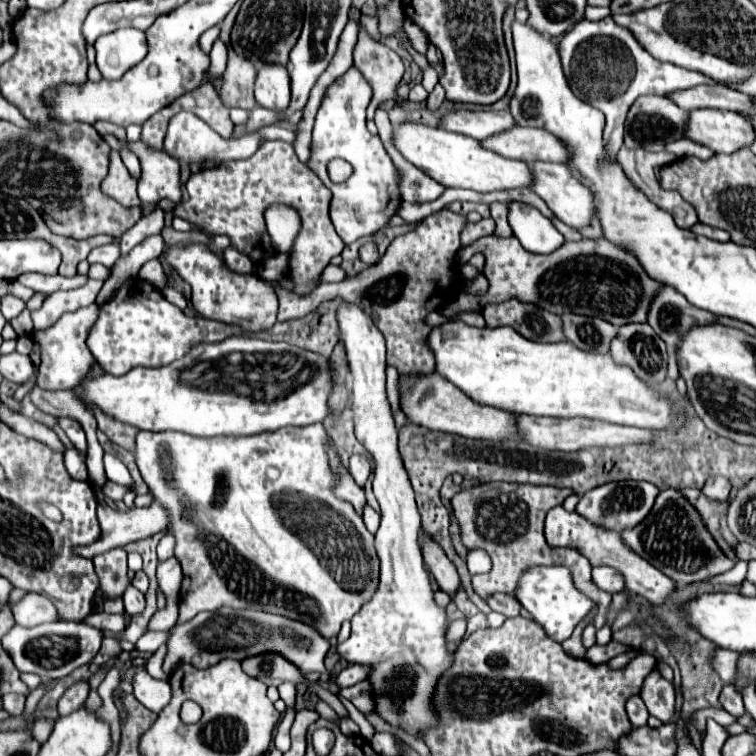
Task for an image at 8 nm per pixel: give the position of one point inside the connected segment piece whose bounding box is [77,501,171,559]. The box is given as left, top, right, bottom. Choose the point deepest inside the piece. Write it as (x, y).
(118, 528)

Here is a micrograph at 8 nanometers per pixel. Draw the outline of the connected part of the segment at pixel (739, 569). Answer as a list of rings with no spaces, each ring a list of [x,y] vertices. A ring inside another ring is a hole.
[[[739,561],[733,569],[725,571],[723,575],[717,575],[717,577],[707,579],[707,583],[709,585],[729,585],[729,587],[733,587],[733,585],[743,583],[745,581],[745,575],[747,575],[747,563],[745,561]]]

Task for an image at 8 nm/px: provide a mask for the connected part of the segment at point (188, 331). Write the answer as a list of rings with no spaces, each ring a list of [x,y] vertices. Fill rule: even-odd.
[[[131,279],[99,307],[99,317],[89,331],[87,347],[107,373],[125,375],[133,367],[165,367],[183,359],[189,349],[199,343],[219,343],[233,335],[245,337],[247,331],[239,325],[187,317],[179,307],[169,303],[157,287],[141,279]]]

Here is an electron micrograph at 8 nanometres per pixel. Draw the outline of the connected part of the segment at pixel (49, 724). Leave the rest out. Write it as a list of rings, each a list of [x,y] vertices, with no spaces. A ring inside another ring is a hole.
[[[41,719],[41,721],[37,721],[35,727],[33,727],[33,735],[37,737],[37,741],[45,743],[47,737],[49,737],[49,733],[51,733],[51,729],[53,729],[53,721],[45,721],[45,719]]]

